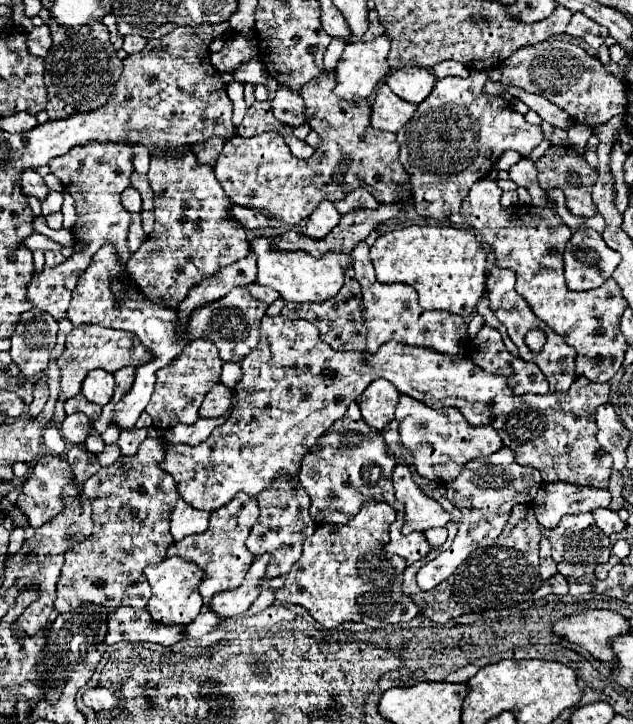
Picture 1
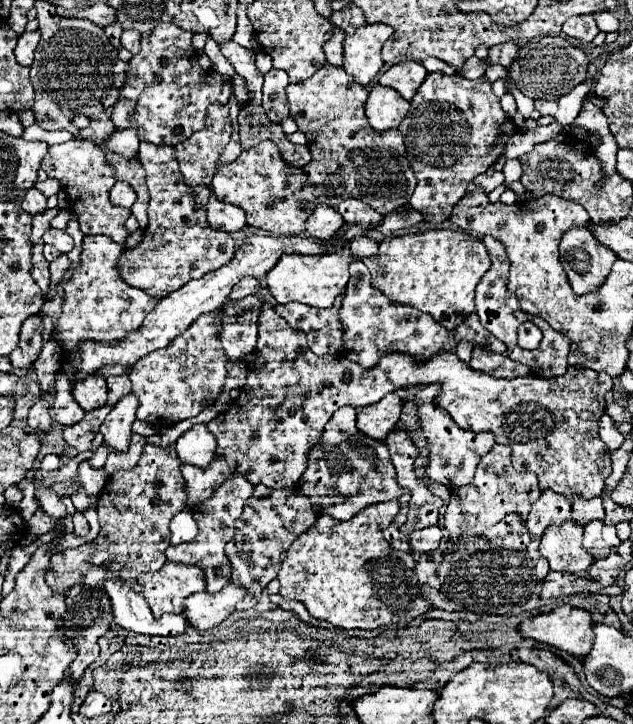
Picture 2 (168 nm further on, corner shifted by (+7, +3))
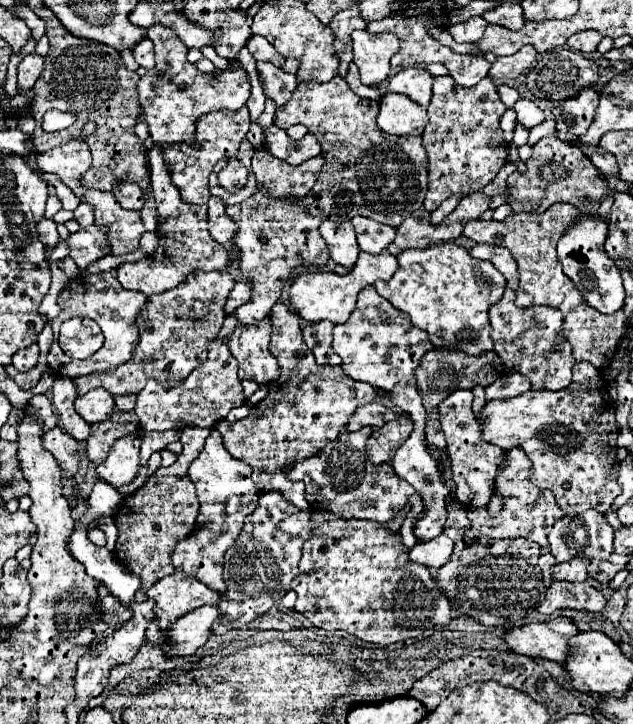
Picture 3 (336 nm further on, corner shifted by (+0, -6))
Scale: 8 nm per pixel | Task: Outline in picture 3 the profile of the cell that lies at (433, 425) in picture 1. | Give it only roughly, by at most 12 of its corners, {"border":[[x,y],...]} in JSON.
{"border":[[472,391],[440,405],[456,499],[484,507],[506,453],[484,441]]}

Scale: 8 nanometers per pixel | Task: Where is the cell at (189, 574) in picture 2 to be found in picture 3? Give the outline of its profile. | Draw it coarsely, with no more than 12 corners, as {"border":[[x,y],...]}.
{"border":[[182,569],[146,591],[162,631],[220,593]]}

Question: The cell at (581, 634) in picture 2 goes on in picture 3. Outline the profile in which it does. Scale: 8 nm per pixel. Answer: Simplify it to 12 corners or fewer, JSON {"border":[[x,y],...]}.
{"border":[[566,617],[504,633],[512,653],[564,663],[578,633]]}

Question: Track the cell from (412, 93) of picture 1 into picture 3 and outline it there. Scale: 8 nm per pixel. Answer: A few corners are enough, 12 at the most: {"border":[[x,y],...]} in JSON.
{"border":[[422,67],[400,69],[388,91],[420,105],[432,99],[432,75]]}

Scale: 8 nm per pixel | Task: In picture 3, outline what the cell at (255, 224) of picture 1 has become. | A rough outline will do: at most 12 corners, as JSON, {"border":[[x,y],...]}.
{"border":[[220,197],[208,201],[208,233],[220,245],[232,241],[236,223]]}

